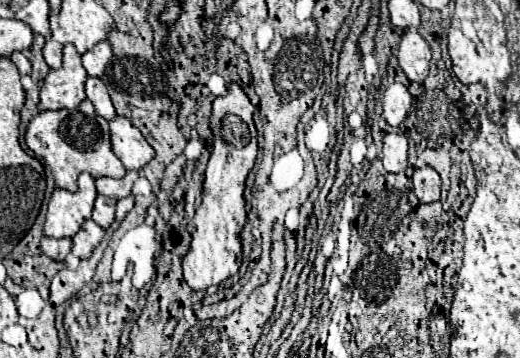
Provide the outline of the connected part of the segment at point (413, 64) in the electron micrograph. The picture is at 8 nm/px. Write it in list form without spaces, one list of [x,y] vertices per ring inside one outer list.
[[[415,29],[403,35],[397,47],[397,61],[409,81],[423,81],[427,77],[429,63],[431,63],[431,51],[425,39]]]

